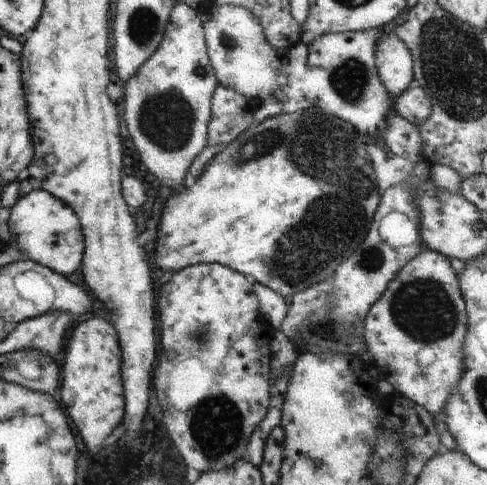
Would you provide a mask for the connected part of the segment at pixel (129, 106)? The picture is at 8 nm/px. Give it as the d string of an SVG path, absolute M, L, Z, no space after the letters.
M184 3L172 7L168 26L158 50L138 68L124 88L124 122L134 140L134 146L146 168L170 188L185 185L185 177L194 159L207 147L211 100L216 90L216 77L207 55L205 32L198 14Z

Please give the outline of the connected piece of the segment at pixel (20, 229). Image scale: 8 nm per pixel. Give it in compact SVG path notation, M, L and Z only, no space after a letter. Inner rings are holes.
M32 189L26 196L18 198L10 210L8 228L16 238L16 246L23 260L31 260L54 270L65 277L72 274L82 260L82 232L76 214L58 198L46 190Z

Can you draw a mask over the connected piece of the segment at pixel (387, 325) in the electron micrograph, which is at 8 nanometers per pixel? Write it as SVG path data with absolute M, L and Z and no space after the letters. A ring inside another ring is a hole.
M424 248L396 274L386 292L370 307L364 328L366 351L382 370L382 378L392 384L395 393L422 406L432 418L440 417L464 372L462 348L468 330L465 300L450 259ZM422 348L432 348L436 354L428 368L420 368L416 362L416 354Z

